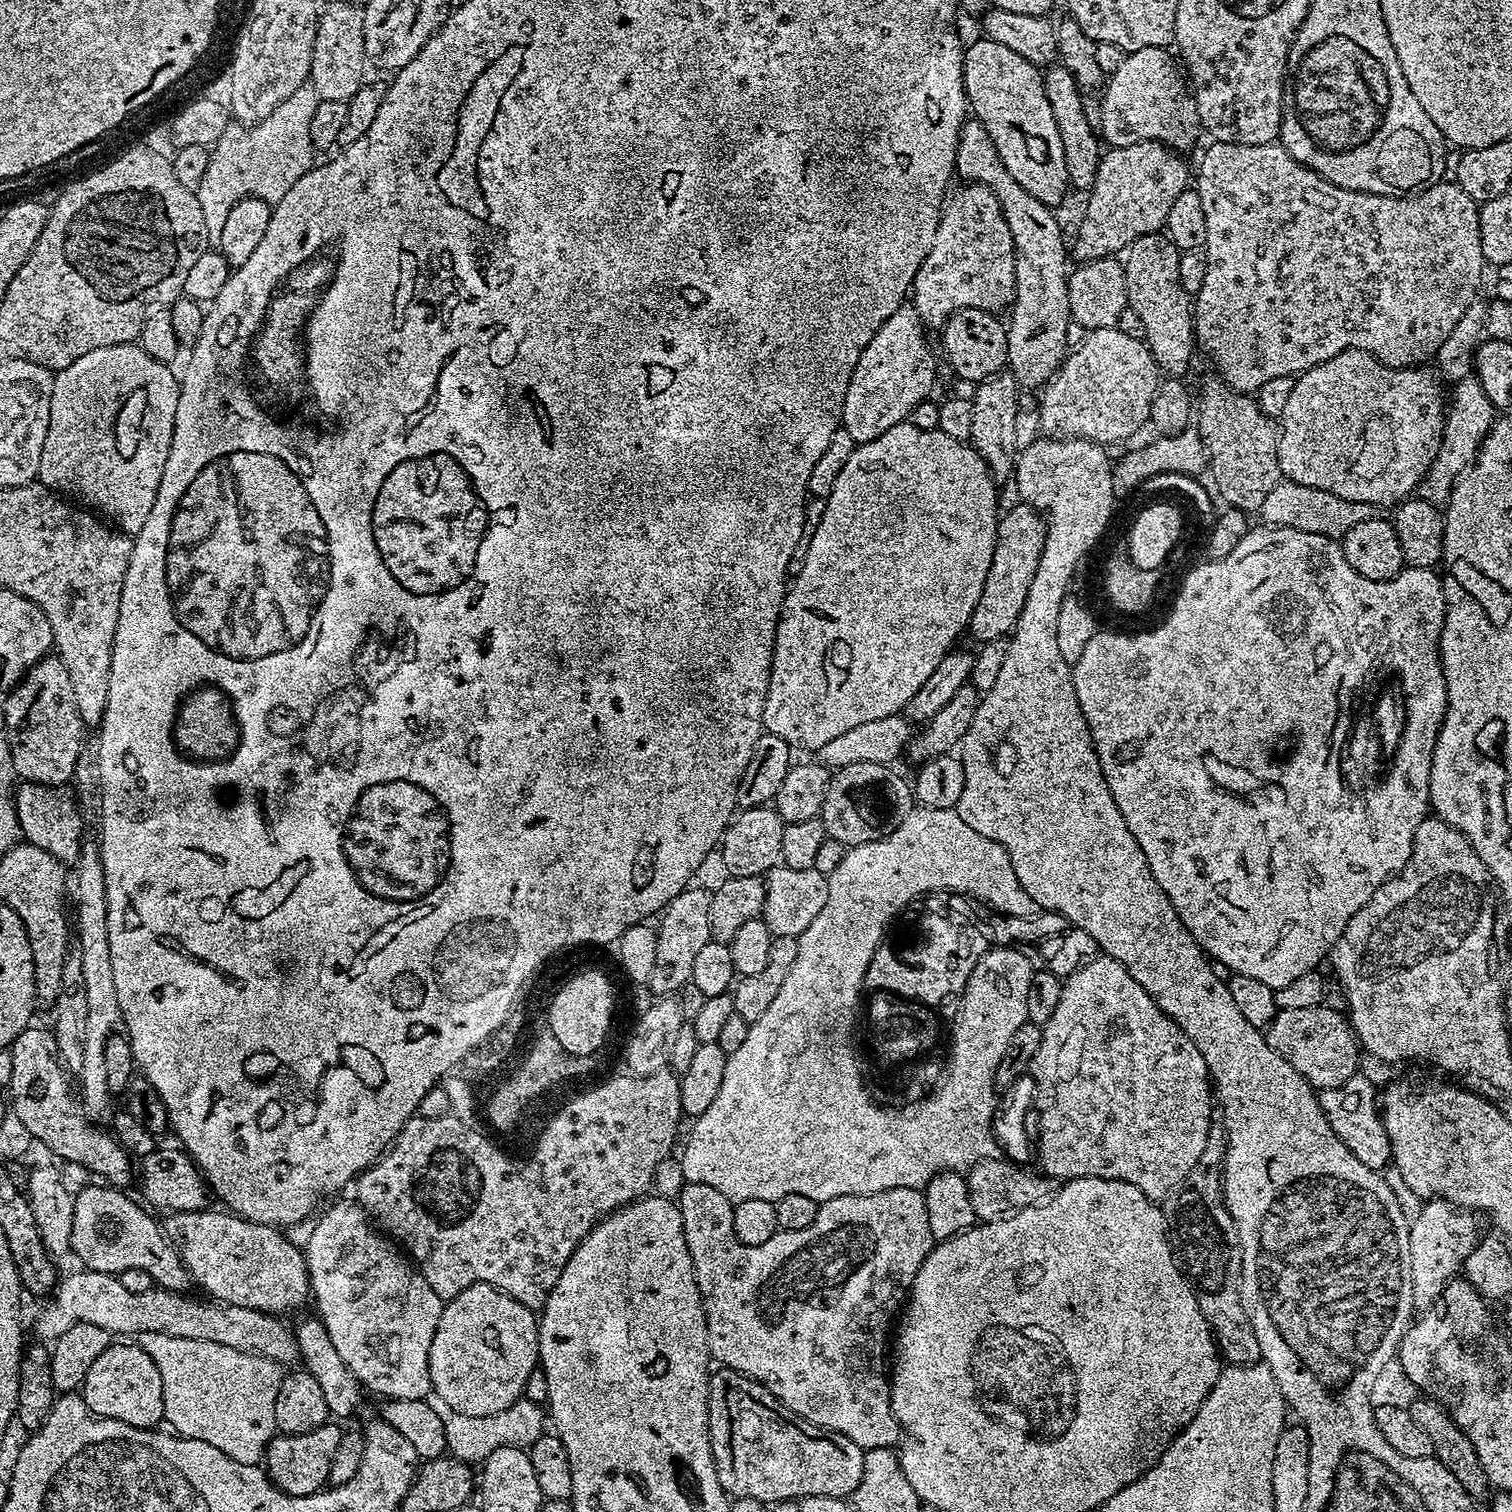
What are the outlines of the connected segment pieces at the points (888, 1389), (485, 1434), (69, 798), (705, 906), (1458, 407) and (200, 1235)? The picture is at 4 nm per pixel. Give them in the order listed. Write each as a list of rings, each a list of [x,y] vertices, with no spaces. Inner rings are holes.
[[[706,1182],[685,1183],[683,1187],[680,1200],[678,1199],[678,1207],[682,1214],[682,1230],[686,1238],[686,1246],[690,1250],[690,1258],[694,1266],[694,1278],[698,1282],[698,1290],[704,1303],[709,1357],[717,1365],[732,1368],[735,1372],[741,1372],[743,1376],[749,1376],[751,1380],[757,1380],[762,1386],[766,1386],[766,1390],[770,1390],[770,1394],[777,1396],[787,1408],[794,1410],[794,1414],[814,1422],[820,1428],[827,1428],[829,1432],[846,1434],[846,1438],[853,1440],[860,1448],[867,1450],[869,1448],[892,1448],[899,1445],[902,1440],[902,1429],[892,1412],[892,1385],[889,1373],[886,1371],[884,1347],[887,1344],[889,1347],[894,1321],[901,1309],[905,1307],[914,1278],[922,1262],[930,1254],[934,1243],[930,1234],[930,1218],[926,1214],[923,1191],[918,1188],[894,1188],[874,1194],[843,1196],[827,1200],[825,1204],[820,1205],[814,1222],[810,1222],[806,1230],[790,1230],[789,1232],[777,1230],[772,1243],[762,1246],[746,1246],[738,1242],[734,1234],[733,1201],[728,1200],[726,1194],[722,1194],[722,1190],[714,1190],[714,1186],[706,1186]]]
[[[434,1390],[429,1391],[424,1399],[427,1405],[438,1414],[438,1418],[442,1420],[442,1424],[447,1428],[447,1453],[455,1457],[456,1460],[461,1460],[467,1464],[481,1463],[494,1450],[504,1445],[529,1448],[546,1430],[545,1409],[541,1405],[523,1398],[516,1400],[506,1410],[481,1418],[458,1414]]]
[[[24,782],[14,792],[16,817],[20,823],[20,836],[27,843],[54,854],[54,858],[58,858],[60,863],[65,866],[77,863],[80,848],[86,839],[84,816],[80,813],[80,804],[70,789],[68,784],[30,784]]]
[[[689,886],[683,888],[659,913],[658,921],[660,920],[660,924],[657,923],[655,925],[658,950],[654,953],[654,968],[650,970],[648,978],[648,984],[650,985],[650,989],[652,988],[653,993],[651,995],[653,997],[659,998],[679,993],[683,984],[691,981],[695,958],[702,951],[702,946],[706,946],[706,942],[712,939],[712,935],[710,934],[711,901],[712,892],[709,889]]]
[[[1475,374],[1455,381],[1451,388],[1450,407],[1444,418],[1444,433],[1438,446],[1438,454],[1434,458],[1432,468],[1424,475],[1415,490],[1415,495],[1419,499],[1429,500],[1431,504],[1437,506],[1447,505],[1448,494],[1453,484],[1475,461],[1480,442],[1498,415],[1497,409],[1492,407],[1490,398],[1486,398],[1486,390],[1482,390]]]
[[[201,1210],[199,1212],[174,1212],[165,1215],[162,1220],[162,1227],[164,1235],[172,1241],[178,1254],[182,1258],[182,1262],[186,1266],[186,1270],[194,1281],[195,1287],[201,1288],[201,1293],[207,1294],[213,1301],[229,1304],[230,1306],[246,1306],[247,1308],[253,1308],[254,1310],[262,1310],[263,1312],[270,1312],[273,1314],[285,1314],[291,1308],[300,1308],[304,1303],[309,1303],[312,1295],[312,1287],[310,1286],[310,1278],[308,1277],[308,1267],[306,1266],[306,1258],[302,1251],[301,1245],[291,1244],[286,1237],[283,1236],[279,1227],[271,1224],[256,1224],[252,1220],[246,1220],[243,1216],[233,1214],[228,1210],[219,1210],[220,1212],[212,1212],[213,1210]]]

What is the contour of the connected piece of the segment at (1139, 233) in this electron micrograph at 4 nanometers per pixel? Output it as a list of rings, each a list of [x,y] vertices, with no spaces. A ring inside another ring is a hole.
[[[1158,141],[1109,147],[1101,155],[1098,178],[1094,178],[1094,186],[1087,193],[1088,205],[1084,208],[1076,241],[1071,241],[1071,255],[1080,262],[1112,258],[1138,238],[1160,232],[1166,214],[1170,214],[1170,205],[1190,184],[1190,168],[1188,172],[1183,158],[1179,151],[1164,147]]]

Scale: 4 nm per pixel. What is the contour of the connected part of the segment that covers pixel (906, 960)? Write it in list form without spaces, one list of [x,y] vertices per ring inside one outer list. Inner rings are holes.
[[[942,892],[942,910],[938,914],[936,912],[928,914],[928,910],[924,906],[918,907],[924,910],[924,926],[926,926],[920,946],[916,946],[912,950],[904,950],[904,952],[898,950],[898,954],[892,954],[890,948],[875,949],[874,958],[870,958],[870,966],[864,975],[864,982],[873,993],[887,993],[896,998],[915,1000],[916,1003],[925,1006],[937,1006],[936,1004],[942,1003],[943,1000],[948,1000],[951,996],[959,997],[963,993],[973,966],[984,957],[986,942],[984,942],[982,934],[976,930],[974,922],[970,920],[970,912],[962,910],[966,906],[956,904],[956,894]]]

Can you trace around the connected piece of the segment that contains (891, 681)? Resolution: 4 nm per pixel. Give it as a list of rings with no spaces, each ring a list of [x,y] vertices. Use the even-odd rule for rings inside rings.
[[[905,422],[890,426],[886,434],[878,434],[878,438],[870,442],[856,445],[846,466],[842,466],[842,471],[834,481],[834,490],[830,490],[822,518],[815,521],[813,528],[816,529],[813,532],[811,529],[807,537],[800,573],[791,577],[784,594],[780,621],[776,627],[776,641],[772,647],[770,686],[766,690],[764,707],[764,732],[782,738],[793,749],[815,750],[866,722],[903,713],[910,698],[918,694],[918,689],[926,683],[926,678],[930,678],[938,662],[942,662],[944,655],[955,645],[952,643],[960,635],[965,635],[968,621],[974,614],[974,606],[978,606],[978,597],[982,595],[982,586],[986,586],[986,570],[990,570],[990,558],[994,558],[996,545],[996,488],[998,484],[992,478],[988,463],[971,443],[950,438],[950,434],[941,432],[939,428],[918,430],[918,426]]]

